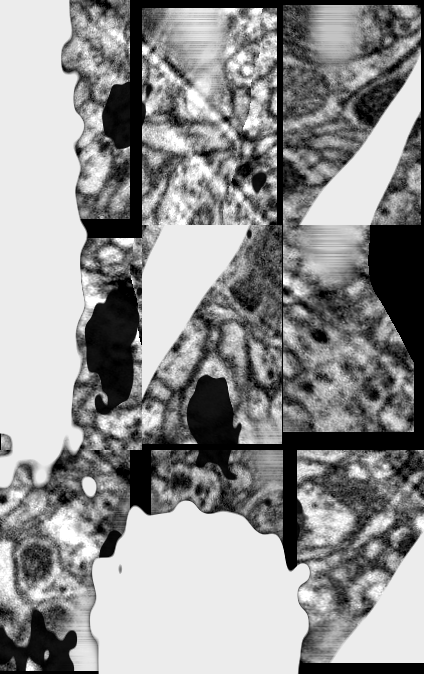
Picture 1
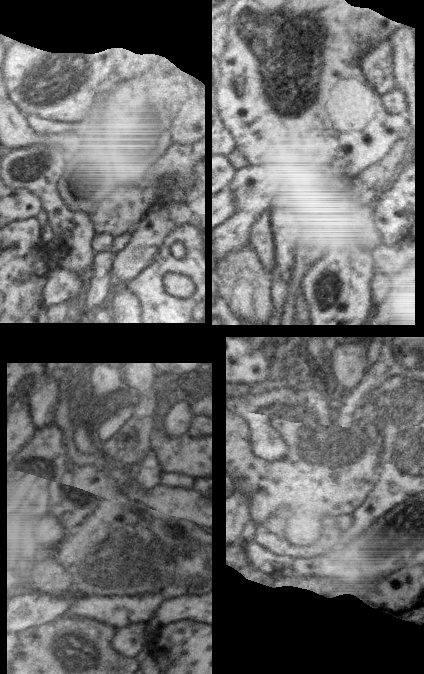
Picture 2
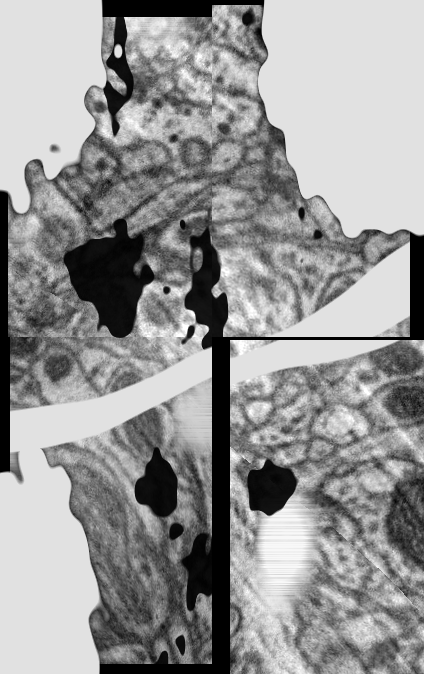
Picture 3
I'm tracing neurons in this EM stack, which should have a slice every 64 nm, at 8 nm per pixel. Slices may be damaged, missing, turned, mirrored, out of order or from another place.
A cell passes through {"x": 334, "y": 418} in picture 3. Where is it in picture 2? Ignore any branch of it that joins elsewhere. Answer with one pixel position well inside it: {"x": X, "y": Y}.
{"x": 167, "y": 182}

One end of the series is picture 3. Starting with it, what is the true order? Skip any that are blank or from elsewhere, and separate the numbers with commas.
3, 2, 1

